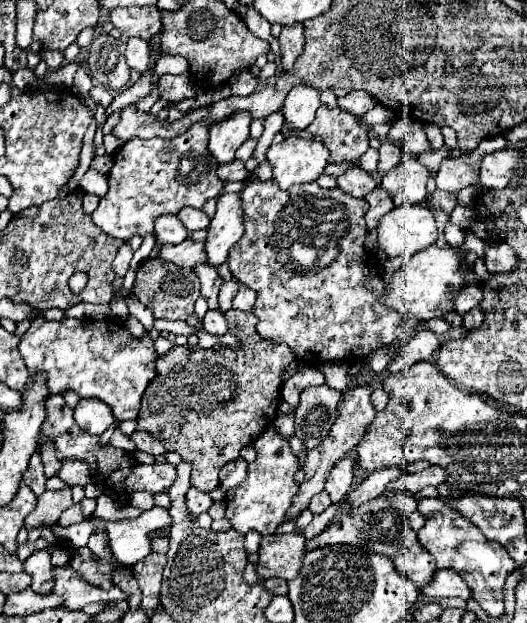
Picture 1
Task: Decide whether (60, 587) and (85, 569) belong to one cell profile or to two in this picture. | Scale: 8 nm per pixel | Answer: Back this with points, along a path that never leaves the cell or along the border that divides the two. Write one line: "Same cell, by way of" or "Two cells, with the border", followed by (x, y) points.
Two cells, with the border (69, 566), (82, 581), (86, 581), (90, 585), (95, 585), (103, 590), (111, 589), (114, 586)

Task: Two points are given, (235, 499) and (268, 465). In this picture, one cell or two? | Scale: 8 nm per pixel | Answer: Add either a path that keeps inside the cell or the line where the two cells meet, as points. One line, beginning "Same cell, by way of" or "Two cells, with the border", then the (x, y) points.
Same cell, by way of (256, 488)

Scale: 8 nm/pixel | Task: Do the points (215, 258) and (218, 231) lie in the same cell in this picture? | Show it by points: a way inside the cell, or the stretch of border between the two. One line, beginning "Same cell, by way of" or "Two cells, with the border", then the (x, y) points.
Same cell, by way of (213, 243)

